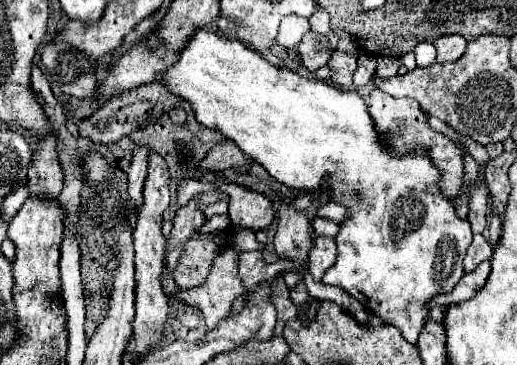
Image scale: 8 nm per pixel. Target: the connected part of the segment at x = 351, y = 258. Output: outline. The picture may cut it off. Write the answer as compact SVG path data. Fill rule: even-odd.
M200 28L192 34L192 40L188 38L186 46L182 48L182 52L178 54L178 62L174 62L172 66L168 66L166 72L162 72L162 78L160 82L172 92L176 94L178 98L182 98L184 102L190 104L190 108L194 110L194 116L196 120L206 126L206 128L214 128L218 132L222 132L228 140L236 142L236 146L252 160L256 160L258 164L264 166L264 170L274 178L278 180L280 184L288 186L288 188L296 188L296 190L302 190L302 192L312 192L312 190L326 190L332 198L332 202L336 204L342 204L350 210L350 220L346 220L342 226L340 226L340 232L338 232L338 256L336 256L336 262L324 272L324 284L332 284L332 286L340 286L344 288L352 298L356 298L364 308L372 310L378 318L382 318L384 322L396 326L400 332L402 332L402 338L410 344L416 344L418 342L418 334L422 330L422 326L426 324L426 320L430 318L430 298L434 298L436 294L448 294L454 290L454 286L458 284L458 280L464 276L464 268L462 268L462 256L460 256L460 250L458 248L452 248L452 252L448 250L446 254L446 244L460 244L464 240L472 240L472 230L470 230L470 224L460 220L456 216L456 210L454 210L454 202L444 198L440 192L436 192L436 186L434 186L434 180L440 178L440 172L438 168L430 162L430 158L426 156L424 150L416 150L416 154L408 154L404 158L398 158L398 156L392 156L390 150L380 142L378 138L378 132L368 116L368 106L366 102L362 100L362 96L356 92L356 90L338 90L338 88L332 88L330 84L324 84L322 80L308 80L304 74L300 72L294 72L294 70L288 70L288 68L276 68L272 66L268 60L264 60L256 50L248 50L242 42L238 40L230 40L218 32L210 32L206 28ZM432 228L440 228L440 234L436 234L436 238L432 238Z

